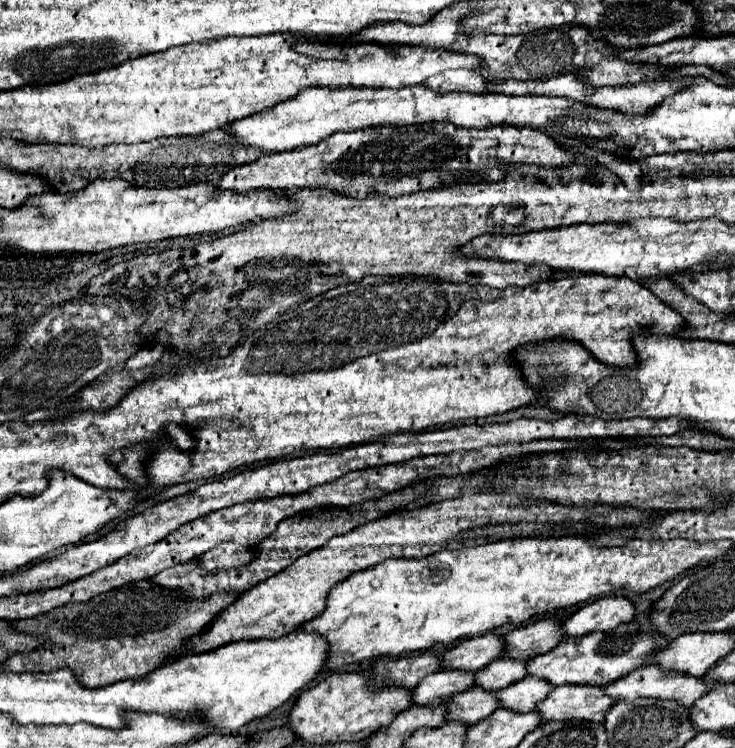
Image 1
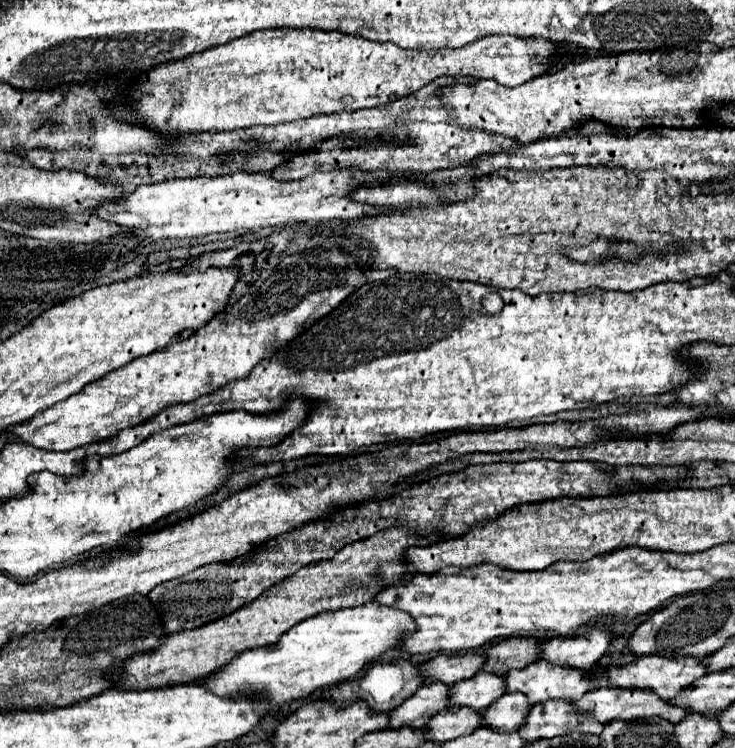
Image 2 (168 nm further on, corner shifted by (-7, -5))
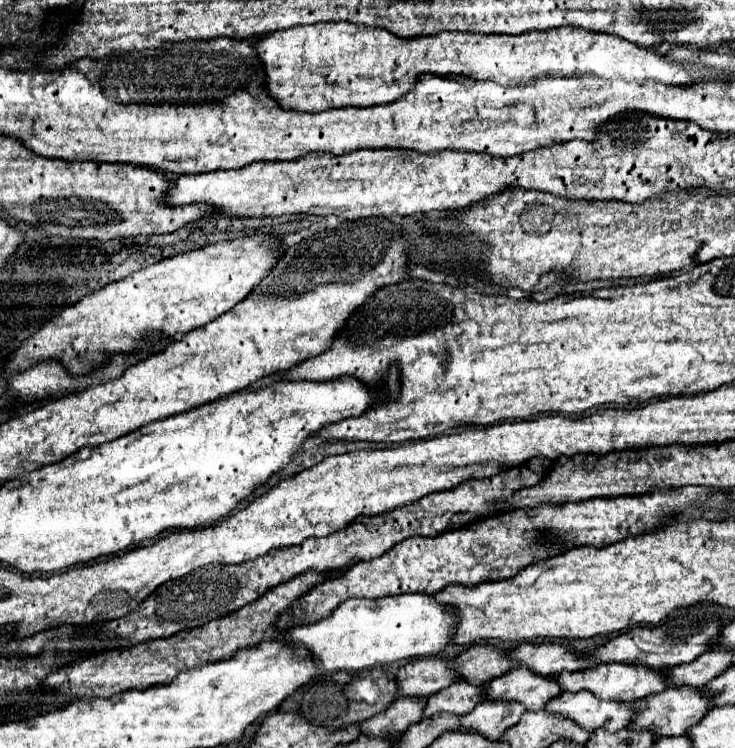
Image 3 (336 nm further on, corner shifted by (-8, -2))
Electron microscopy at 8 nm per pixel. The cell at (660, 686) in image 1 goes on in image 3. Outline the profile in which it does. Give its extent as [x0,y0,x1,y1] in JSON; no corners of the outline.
[544,692,634,732]

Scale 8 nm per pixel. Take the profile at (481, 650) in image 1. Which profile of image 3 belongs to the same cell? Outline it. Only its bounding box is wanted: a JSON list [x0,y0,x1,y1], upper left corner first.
[394,658,458,698]

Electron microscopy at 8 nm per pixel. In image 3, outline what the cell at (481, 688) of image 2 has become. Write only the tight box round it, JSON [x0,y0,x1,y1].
[424,680,484,718]

